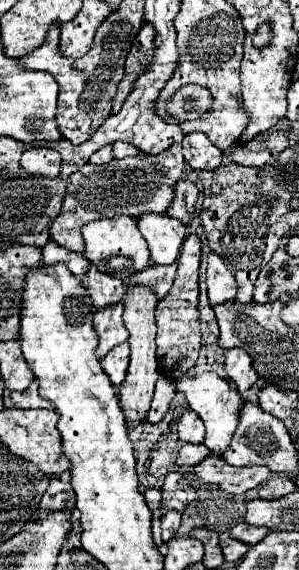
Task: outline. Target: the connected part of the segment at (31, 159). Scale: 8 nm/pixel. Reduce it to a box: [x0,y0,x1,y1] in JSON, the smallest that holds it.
[21,147,59,179]

